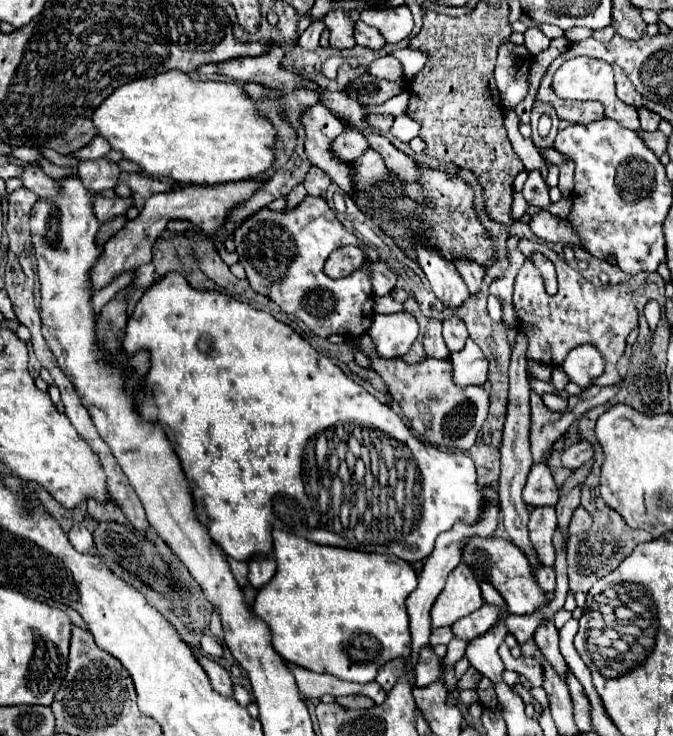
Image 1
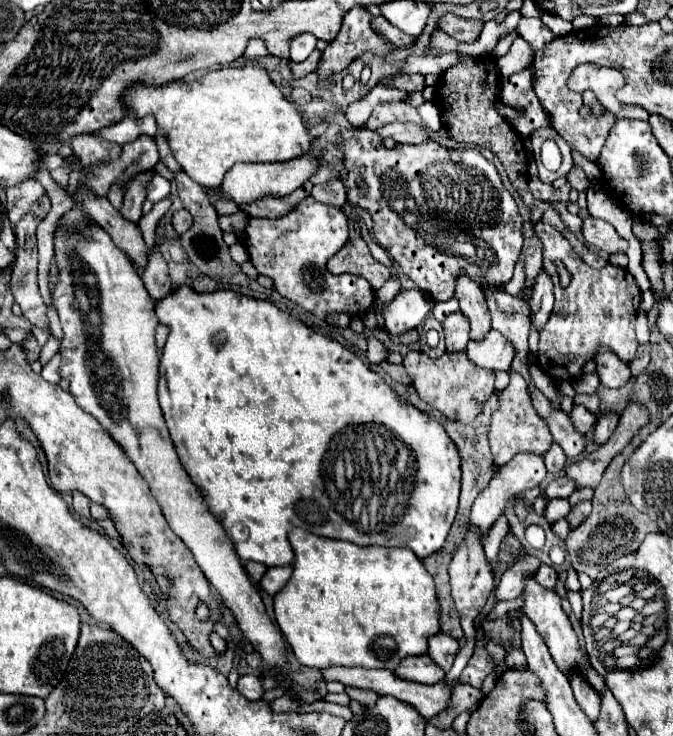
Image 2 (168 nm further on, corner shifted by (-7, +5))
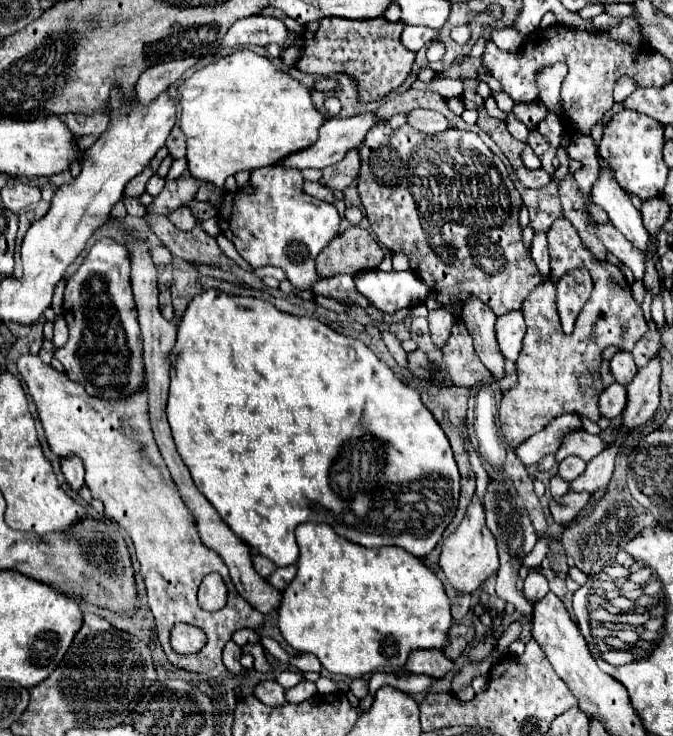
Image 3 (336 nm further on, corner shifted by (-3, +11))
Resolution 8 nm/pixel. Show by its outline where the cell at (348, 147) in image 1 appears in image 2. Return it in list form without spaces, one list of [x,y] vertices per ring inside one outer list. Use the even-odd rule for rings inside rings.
[[[396,122],[396,124],[388,124],[382,126],[380,130],[374,130],[376,134],[380,134],[382,140],[386,138],[394,138],[396,144],[420,144],[424,140],[428,140],[426,132],[412,122]]]

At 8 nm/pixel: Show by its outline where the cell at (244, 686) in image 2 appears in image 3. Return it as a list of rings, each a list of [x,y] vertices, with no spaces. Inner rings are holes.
[[[266,680],[266,682],[260,682],[256,688],[254,688],[254,696],[268,704],[268,706],[280,706],[280,704],[286,704],[286,690],[274,682],[274,680]]]

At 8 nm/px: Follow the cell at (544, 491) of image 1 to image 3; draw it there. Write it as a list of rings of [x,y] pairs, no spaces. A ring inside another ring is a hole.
[[[568,456],[568,458],[564,458],[564,460],[558,464],[558,474],[560,474],[564,480],[572,482],[574,478],[578,478],[578,476],[584,472],[584,468],[586,468],[586,462],[584,462],[584,460],[580,460],[580,458],[576,458],[576,456]]]

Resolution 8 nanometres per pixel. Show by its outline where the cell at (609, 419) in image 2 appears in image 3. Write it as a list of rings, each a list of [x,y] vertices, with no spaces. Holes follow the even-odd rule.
[[[614,382],[600,394],[600,412],[606,418],[616,418],[626,408],[626,386]]]

